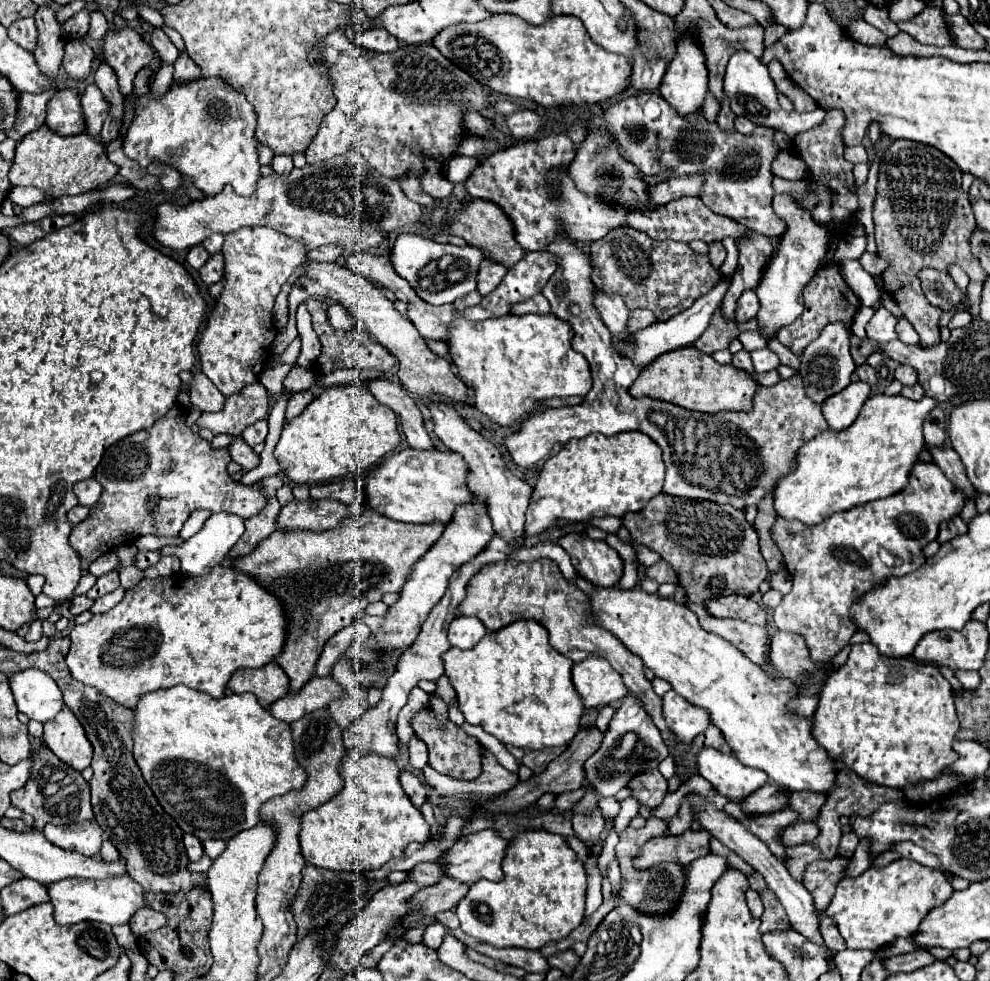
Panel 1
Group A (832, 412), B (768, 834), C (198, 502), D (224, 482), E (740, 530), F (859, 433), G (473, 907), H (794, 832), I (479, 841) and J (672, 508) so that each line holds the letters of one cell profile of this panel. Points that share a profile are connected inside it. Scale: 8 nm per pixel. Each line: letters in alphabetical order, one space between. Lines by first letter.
A
B
C D
E J
F
G
H
I

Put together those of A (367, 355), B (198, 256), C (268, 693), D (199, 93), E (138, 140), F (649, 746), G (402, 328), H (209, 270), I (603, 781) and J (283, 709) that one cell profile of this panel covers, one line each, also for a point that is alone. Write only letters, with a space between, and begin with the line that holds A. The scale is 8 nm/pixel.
A
B
C
D E
F I
G
H
J

